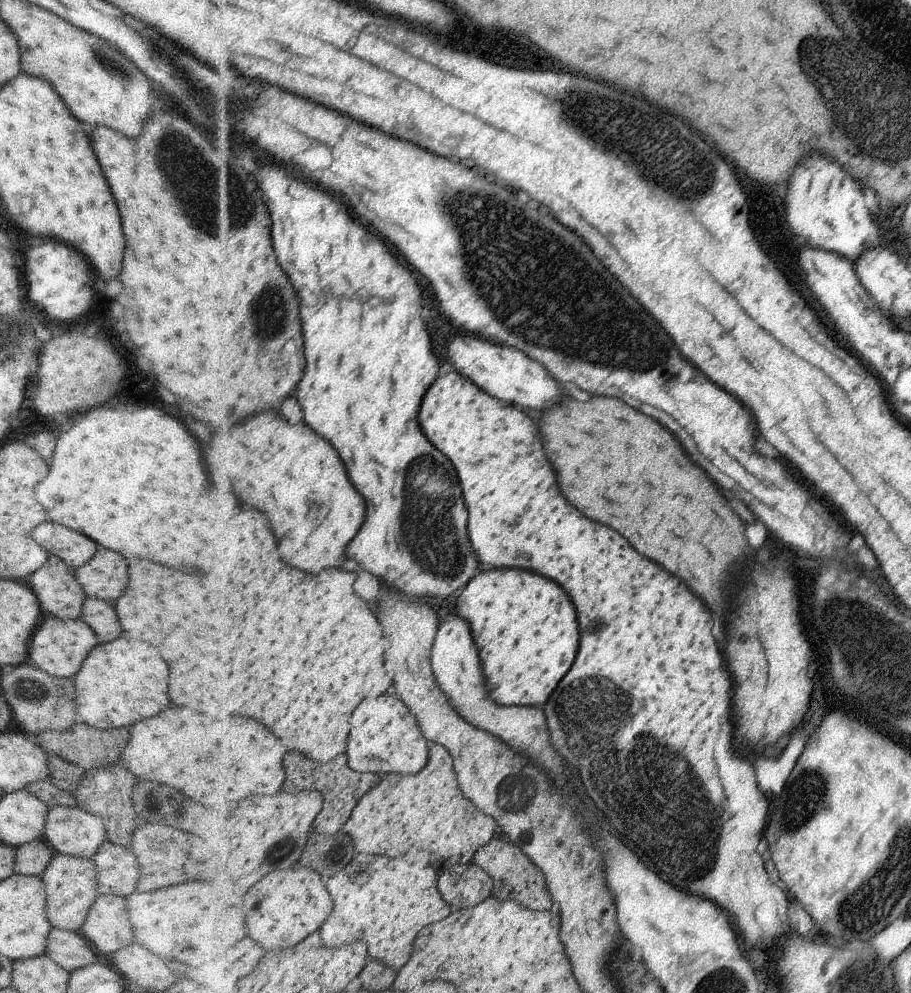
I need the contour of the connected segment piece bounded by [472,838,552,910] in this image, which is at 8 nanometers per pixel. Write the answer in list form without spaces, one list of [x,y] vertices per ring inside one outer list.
[[[493,838],[476,852],[472,862],[492,878],[492,897],[501,901],[514,900],[528,910],[550,910],[552,898],[550,898],[550,892],[546,890],[546,880],[544,880],[542,870],[534,866],[528,860],[528,856],[512,842],[506,842],[502,838]]]

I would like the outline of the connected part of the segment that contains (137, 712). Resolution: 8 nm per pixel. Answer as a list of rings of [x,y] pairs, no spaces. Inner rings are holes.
[[[102,646],[94,647],[83,662],[82,668],[75,676],[77,714],[79,721],[87,723],[95,729],[115,729],[131,727],[138,721],[162,712],[168,704],[168,686],[150,682],[150,680],[134,680],[134,674],[128,672],[112,672],[108,658],[102,656]]]

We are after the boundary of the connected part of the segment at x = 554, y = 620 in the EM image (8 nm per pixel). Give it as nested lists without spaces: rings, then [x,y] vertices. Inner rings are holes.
[[[488,570],[466,584],[458,612],[474,624],[488,698],[498,706],[542,706],[574,664],[580,632],[576,610],[552,580],[524,570]]]

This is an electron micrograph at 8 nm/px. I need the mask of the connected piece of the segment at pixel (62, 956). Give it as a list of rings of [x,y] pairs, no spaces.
[[[53,927],[48,937],[46,954],[71,973],[96,962],[97,951],[75,931]]]

